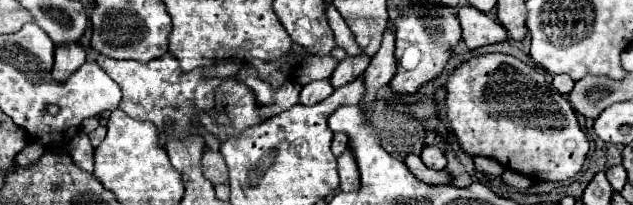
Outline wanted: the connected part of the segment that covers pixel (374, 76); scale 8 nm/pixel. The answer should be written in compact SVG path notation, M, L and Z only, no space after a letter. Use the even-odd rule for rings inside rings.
M388 21L382 45L380 45L378 53L372 57L372 61L364 73L366 93L362 97L362 103L366 107L374 101L378 87L388 85L392 81L392 77L396 75L396 59L394 59L394 47L392 45L394 45L394 31L392 31L392 23Z

